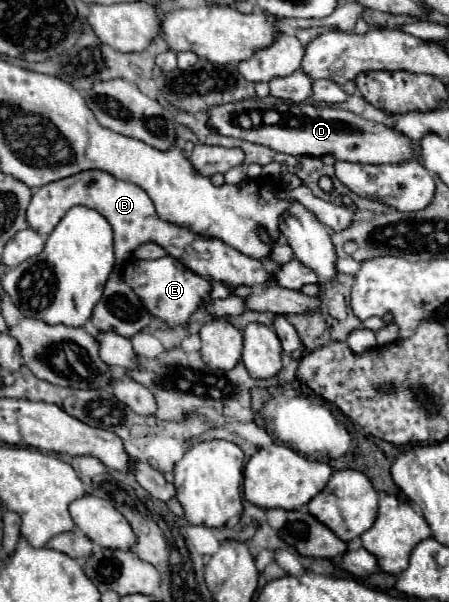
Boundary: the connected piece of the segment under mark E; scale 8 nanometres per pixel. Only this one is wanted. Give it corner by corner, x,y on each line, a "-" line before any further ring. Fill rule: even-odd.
162,256
146,262
132,262
130,270
126,266
124,272
126,272
124,280
132,286
132,290
142,300
142,304
146,304
146,310
154,318
166,322
170,328
186,326
190,322
190,316
204,304
204,300
212,292
212,284
206,278
180,266
180,262
174,260
172,256

